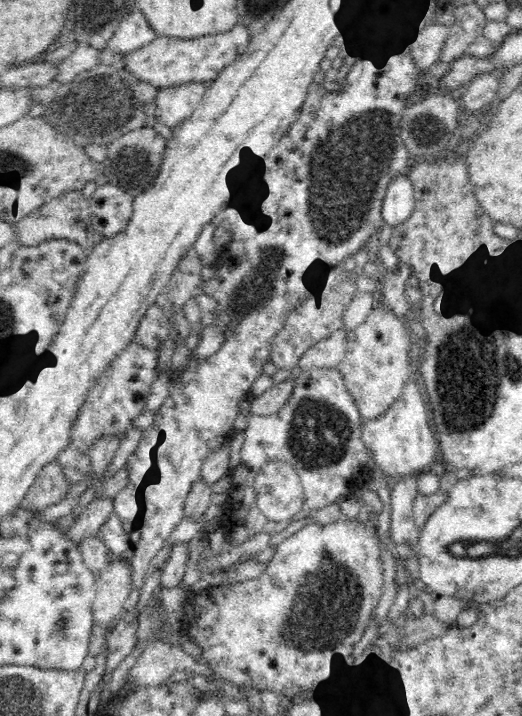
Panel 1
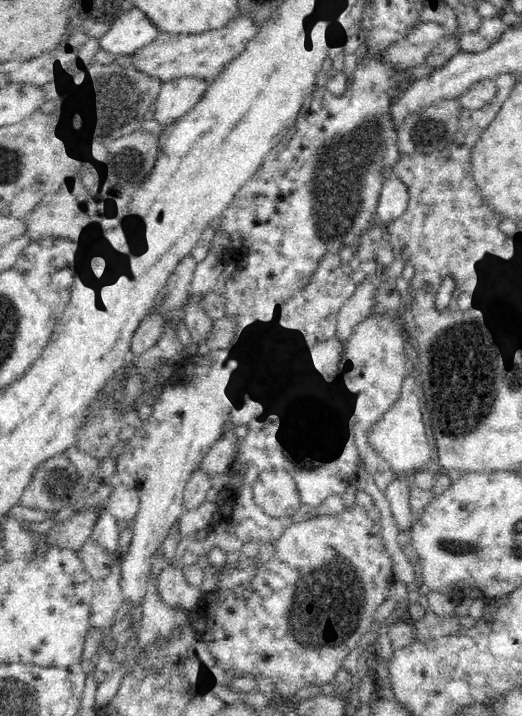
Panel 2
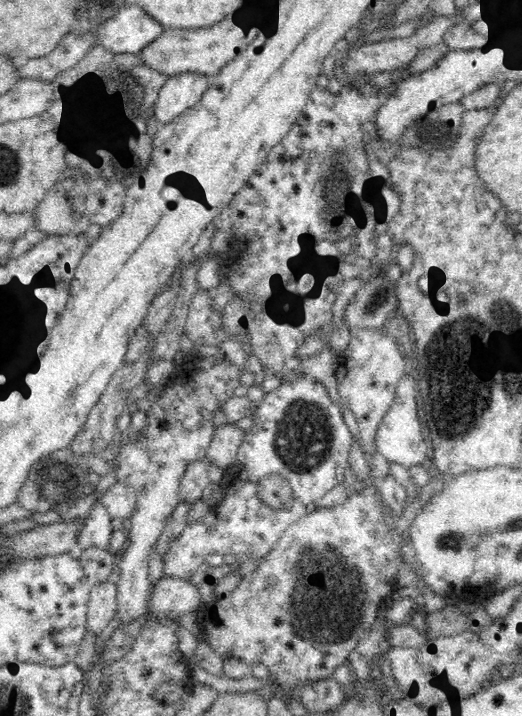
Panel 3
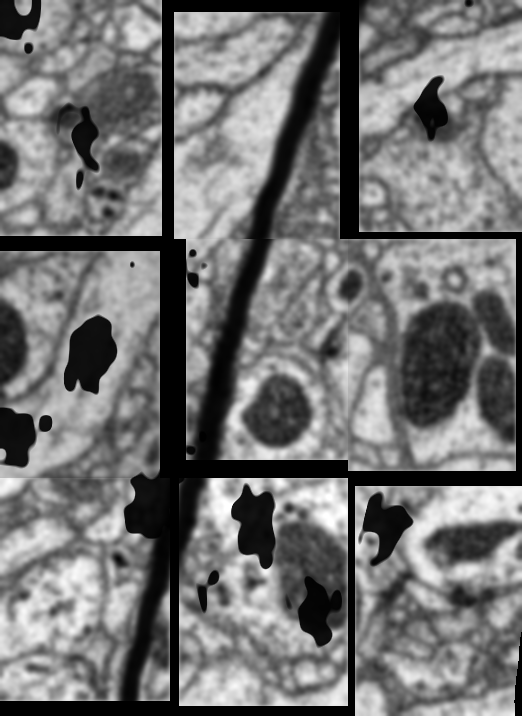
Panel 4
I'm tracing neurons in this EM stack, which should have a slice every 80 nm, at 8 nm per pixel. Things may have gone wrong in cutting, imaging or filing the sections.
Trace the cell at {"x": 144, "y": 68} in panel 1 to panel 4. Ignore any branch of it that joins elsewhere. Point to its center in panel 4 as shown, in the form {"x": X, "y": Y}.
{"x": 229, "y": 63}

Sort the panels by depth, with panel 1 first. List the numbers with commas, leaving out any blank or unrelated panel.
1, 2, 3, 4

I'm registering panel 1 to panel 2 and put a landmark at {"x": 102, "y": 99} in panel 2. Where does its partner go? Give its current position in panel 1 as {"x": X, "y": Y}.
{"x": 102, "y": 99}

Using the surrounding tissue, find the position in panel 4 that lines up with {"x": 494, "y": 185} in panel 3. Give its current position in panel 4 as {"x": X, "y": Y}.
{"x": 494, "y": 175}

